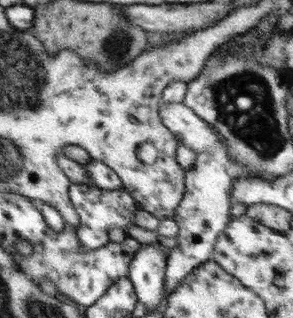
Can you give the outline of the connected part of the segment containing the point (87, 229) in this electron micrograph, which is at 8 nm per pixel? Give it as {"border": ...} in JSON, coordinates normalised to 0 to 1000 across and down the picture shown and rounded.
{"border":[[[246,579],[239,626],[273,676],[273,711],[263,717],[270,752],[280,770],[317,786],[338,783],[379,758],[379,717],[406,711],[427,723],[440,708],[461,708],[454,676],[474,660],[491,660],[481,642],[423,591],[375,601],[358,591],[334,591],[324,582]]]}

